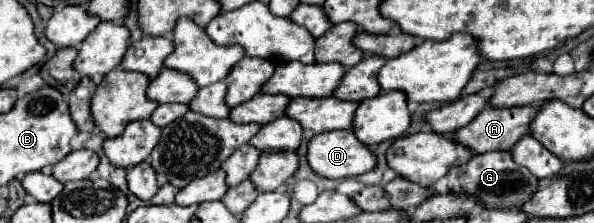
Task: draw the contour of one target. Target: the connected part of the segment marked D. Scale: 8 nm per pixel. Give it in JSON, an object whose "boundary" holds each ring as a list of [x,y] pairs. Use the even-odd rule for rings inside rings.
{"boundary":[[[352,131],[318,133],[308,141],[306,161],[310,169],[326,179],[358,177],[376,165],[374,153],[362,145]]]}

